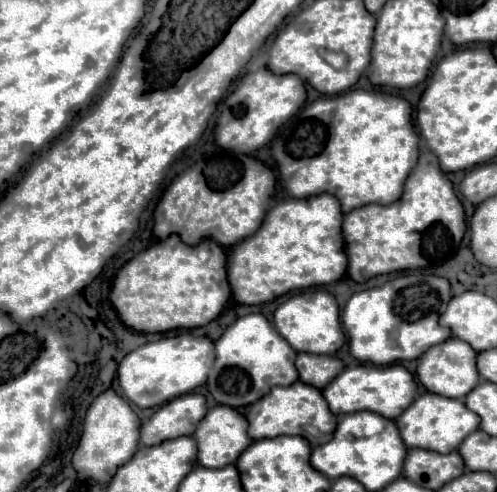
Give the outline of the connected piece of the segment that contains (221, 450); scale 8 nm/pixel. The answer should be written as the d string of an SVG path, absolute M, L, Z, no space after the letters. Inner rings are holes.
M213 407L207 411L207 415L201 419L201 423L197 425L195 433L191 435L197 441L197 461L201 467L207 469L215 469L215 467L225 467L237 461L237 457L241 455L241 451L245 451L245 447L251 443L251 439L247 437L247 421L241 413L237 413L231 407Z

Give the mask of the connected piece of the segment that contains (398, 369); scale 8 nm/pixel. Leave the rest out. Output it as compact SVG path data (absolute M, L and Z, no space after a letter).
M349 365L323 389L325 401L333 415L357 413L357 411L373 411L387 419L397 419L405 407L415 397L415 381L413 375L403 369L401 365L387 365L387 367L373 367L373 365Z

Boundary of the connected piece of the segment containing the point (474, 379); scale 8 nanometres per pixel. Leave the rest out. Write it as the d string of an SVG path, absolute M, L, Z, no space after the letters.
M451 337L445 343L433 345L429 347L429 351L425 351L417 365L417 377L429 393L445 395L449 399L463 399L481 381L475 367L475 355L477 353L471 349L469 343Z

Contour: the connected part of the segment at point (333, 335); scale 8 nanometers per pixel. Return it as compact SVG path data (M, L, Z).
M325 291L299 293L299 295L289 297L275 311L275 329L299 353L335 355L341 349L341 345L345 343L345 335L341 331L341 321L339 321L337 301L331 293L325 293Z

